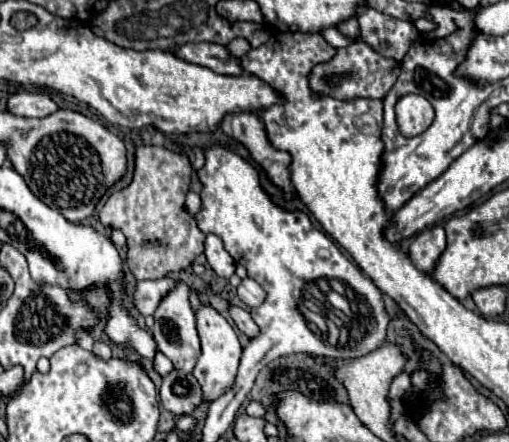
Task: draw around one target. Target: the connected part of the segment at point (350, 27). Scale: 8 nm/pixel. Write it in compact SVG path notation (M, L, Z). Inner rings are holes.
M351 18L351 22L339 24L337 30L341 30L341 32L343 32L347 38L351 38L351 40L357 40L357 38L359 38L359 24L357 24L355 18Z

